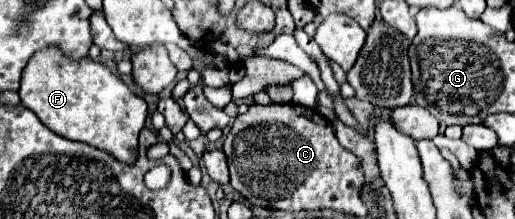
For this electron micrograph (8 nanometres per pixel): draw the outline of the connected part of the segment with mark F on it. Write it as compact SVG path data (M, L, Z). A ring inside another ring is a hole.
M45 48L43 52L35 54L27 68L23 70L23 80L19 88L19 96L25 108L33 110L37 118L53 132L67 140L83 142L93 148L99 148L125 164L133 164L137 160L137 138L141 128L145 126L147 118L147 102L137 98L117 76L109 72L107 66L93 62L91 58L81 58L79 62L69 60L57 48Z

